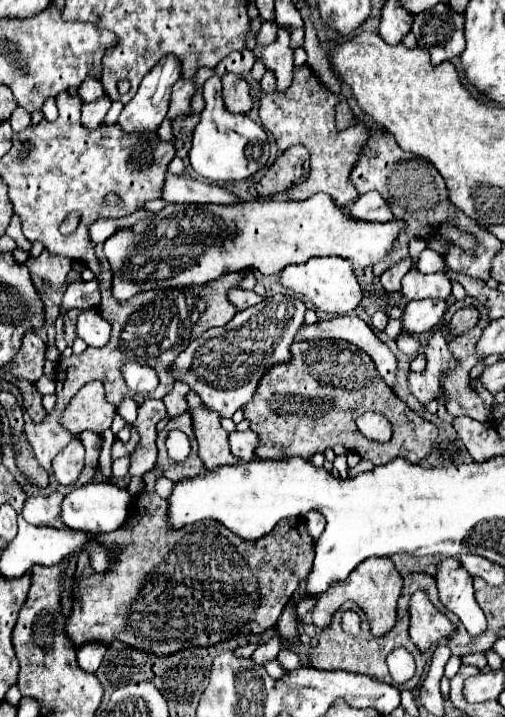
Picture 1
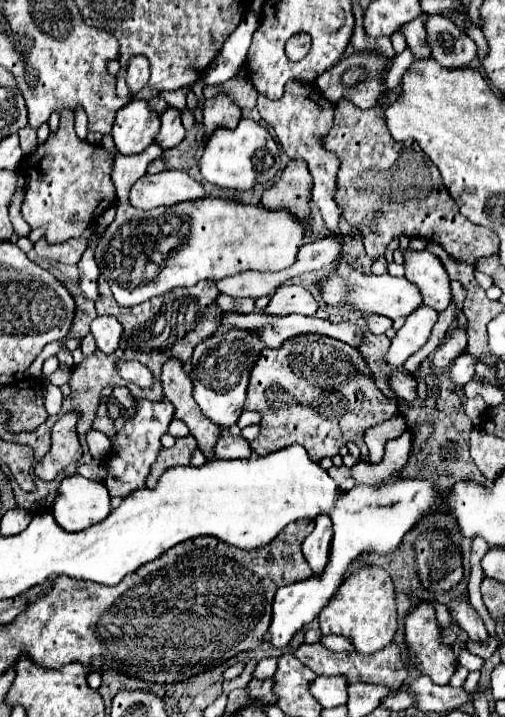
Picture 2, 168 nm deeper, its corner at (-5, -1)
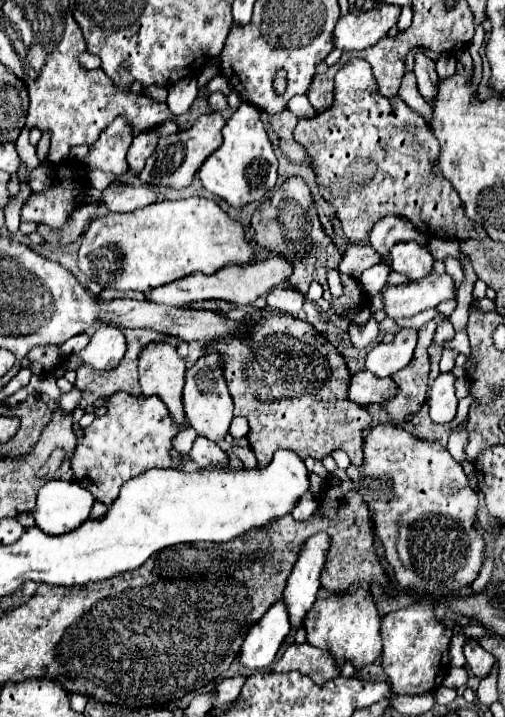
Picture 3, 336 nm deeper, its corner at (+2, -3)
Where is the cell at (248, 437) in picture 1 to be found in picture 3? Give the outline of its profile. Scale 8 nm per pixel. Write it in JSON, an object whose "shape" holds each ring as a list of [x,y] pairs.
{"shape":[[[198,436],[192,450],[190,460],[194,460],[200,468],[226,468],[228,456],[220,450],[220,446],[204,436]]]}

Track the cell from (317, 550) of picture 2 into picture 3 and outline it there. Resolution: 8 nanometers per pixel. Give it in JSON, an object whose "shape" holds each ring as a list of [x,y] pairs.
{"shape":[[[314,534],[302,548],[302,554],[286,582],[282,602],[288,610],[292,630],[302,626],[302,620],[316,600],[320,588],[320,572],[324,568],[326,552],[330,546],[328,534]]]}

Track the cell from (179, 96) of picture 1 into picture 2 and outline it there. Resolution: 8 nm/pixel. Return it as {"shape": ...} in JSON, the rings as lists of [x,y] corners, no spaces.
{"shape":[[[169,106],[167,112],[161,114],[161,130],[157,134],[157,142],[163,148],[173,148],[185,138],[185,128],[181,124],[181,110]]]}

